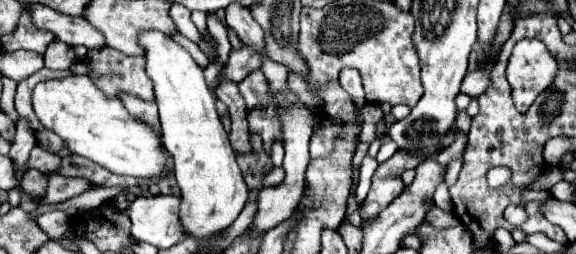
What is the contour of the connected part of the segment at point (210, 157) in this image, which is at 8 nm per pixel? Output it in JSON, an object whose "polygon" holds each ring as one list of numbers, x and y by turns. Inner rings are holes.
{"polygon":[[157,30,143,32,139,44,145,46,147,74,155,86,163,146,175,158,175,178,181,188,181,226,185,236,209,238,235,222,249,200,249,188,235,162,227,132,217,116,215,96,207,88,203,70,195,64,191,54,173,38]]}

